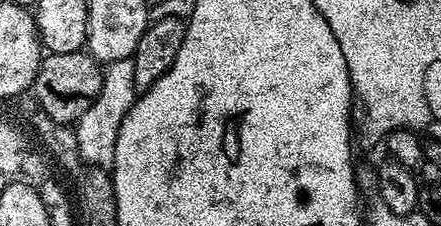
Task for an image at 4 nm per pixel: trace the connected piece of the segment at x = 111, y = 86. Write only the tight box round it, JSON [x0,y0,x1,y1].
[74,59,137,169]

